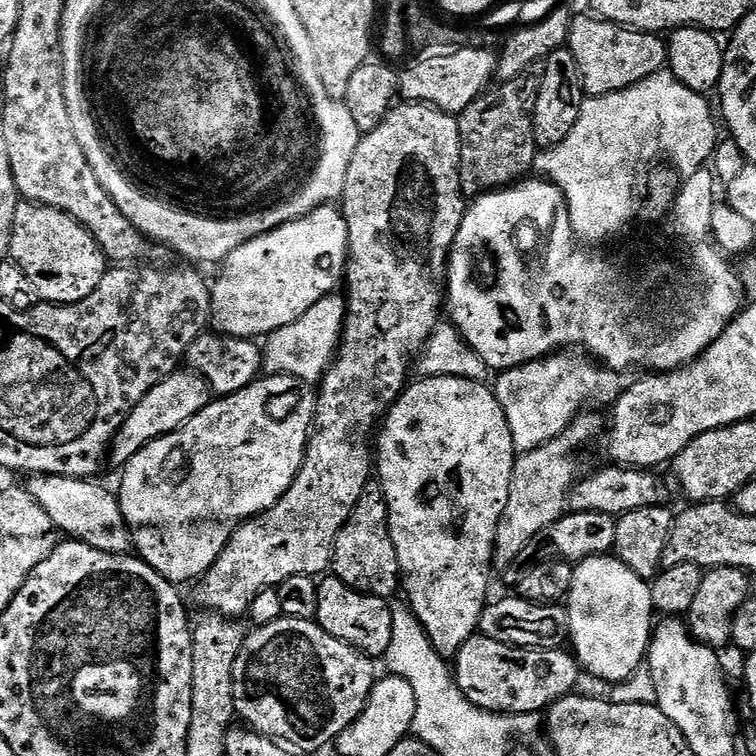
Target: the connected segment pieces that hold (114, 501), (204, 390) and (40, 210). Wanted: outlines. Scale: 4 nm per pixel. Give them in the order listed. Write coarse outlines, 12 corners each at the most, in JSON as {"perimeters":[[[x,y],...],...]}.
{"perimeters":[[[27,477],[53,529],[94,550],[133,547],[117,493],[92,478]],[[177,370],[158,382],[110,445],[127,464],[208,403],[206,381]],[[17,203],[10,259],[41,301],[77,304],[106,257],[70,214]]]}

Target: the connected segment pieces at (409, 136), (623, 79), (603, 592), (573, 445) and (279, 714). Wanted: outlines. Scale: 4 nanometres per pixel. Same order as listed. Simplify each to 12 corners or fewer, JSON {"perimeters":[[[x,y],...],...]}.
{"perimeters":[[[401,103],[346,170],[344,333],[292,485],[196,600],[319,577],[442,320],[460,122]],[[573,15],[567,47],[589,97],[665,71],[663,35]],[[616,555],[575,565],[570,648],[613,686],[645,663],[649,581]],[[581,411],[517,455],[496,531],[497,569],[565,515],[572,455],[606,428]],[[289,616],[234,662],[236,716],[316,752],[362,713],[371,659]]]}

